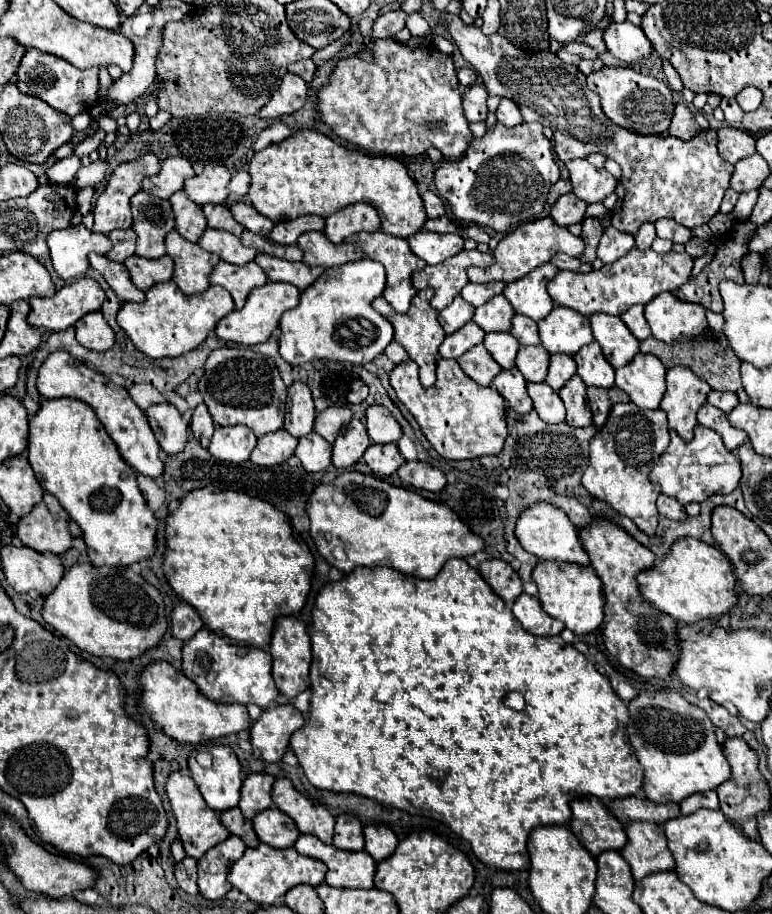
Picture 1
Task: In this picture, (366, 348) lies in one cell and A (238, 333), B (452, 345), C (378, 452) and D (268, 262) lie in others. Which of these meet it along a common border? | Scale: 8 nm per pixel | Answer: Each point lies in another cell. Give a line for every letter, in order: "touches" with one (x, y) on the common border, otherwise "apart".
A: touches (288, 310)
B: apart
C: apart
D: touches (314, 280)

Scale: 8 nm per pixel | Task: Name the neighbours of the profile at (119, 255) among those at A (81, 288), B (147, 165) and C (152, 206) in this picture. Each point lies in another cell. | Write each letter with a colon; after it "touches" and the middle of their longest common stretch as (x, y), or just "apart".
A: apart
B: touches (119, 229)
C: touches (135, 240)

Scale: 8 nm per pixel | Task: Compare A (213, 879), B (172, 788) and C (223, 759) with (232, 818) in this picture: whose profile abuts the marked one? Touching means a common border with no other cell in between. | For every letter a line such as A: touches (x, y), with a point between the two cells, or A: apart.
A: touches (240, 839)
B: touches (223, 824)
C: touches (228, 809)

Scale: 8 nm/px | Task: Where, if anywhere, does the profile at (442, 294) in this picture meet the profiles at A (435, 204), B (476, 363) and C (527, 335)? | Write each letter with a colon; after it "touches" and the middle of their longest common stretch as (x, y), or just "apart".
A: apart
B: apart
C: apart

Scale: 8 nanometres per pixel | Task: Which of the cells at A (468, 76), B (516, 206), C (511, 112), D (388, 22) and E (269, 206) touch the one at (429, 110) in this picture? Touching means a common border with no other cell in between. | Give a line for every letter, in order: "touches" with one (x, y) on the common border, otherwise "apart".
A: touches (457, 77)
B: touches (461, 157)
C: apart
D: touches (383, 38)
E: touches (376, 153)

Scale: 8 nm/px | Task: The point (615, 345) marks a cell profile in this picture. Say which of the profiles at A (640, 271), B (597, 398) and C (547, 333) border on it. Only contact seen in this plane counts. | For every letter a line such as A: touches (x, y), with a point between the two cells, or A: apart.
A: touches (606, 313)
B: apart
C: touches (591, 328)

